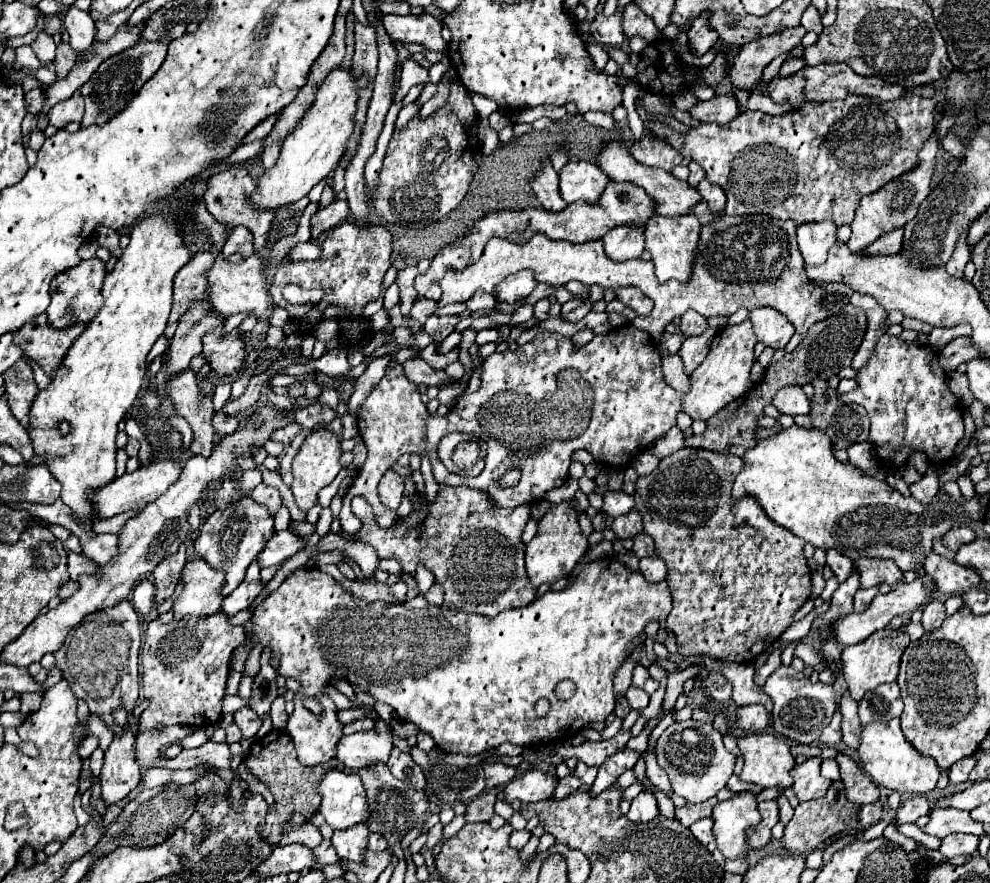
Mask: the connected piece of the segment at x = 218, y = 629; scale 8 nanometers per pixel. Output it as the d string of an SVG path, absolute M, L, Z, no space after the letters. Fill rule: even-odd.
M172 612L164 614L162 618L156 618L148 624L146 630L146 638L144 638L144 646L142 646L142 688L144 688L144 696L150 698L150 708L140 716L140 730L152 730L152 728L160 728L160 726L172 726L172 724L180 724L180 726L194 726L194 728L202 728L202 726L214 726L218 724L220 716L222 716L222 700L226 694L226 678L230 672L230 656L232 652L246 642L246 632L242 626L230 626L226 616L222 612L212 614L208 618L184 618L184 622L176 622L172 618Z

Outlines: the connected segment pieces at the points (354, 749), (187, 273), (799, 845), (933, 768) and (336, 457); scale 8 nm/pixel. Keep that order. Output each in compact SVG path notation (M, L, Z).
M378 720L378 730L342 736L338 742L336 758L342 764L368 768L374 764L386 764L392 748L392 730L384 720Z
M216 250L210 252L200 252L196 258L192 258L186 266L182 266L178 270L178 274L174 276L174 306L172 306L172 314L168 318L168 326L164 330L164 336L170 340L178 328L180 316L184 312L188 312L188 308L192 306L192 302L202 300L204 292L206 292L206 270L212 266L216 258Z
M838 780L830 786L828 794L822 800L816 802L800 802L796 806L794 818L786 824L782 844L786 850L790 850L794 856L808 856L812 850L822 848L826 842L830 842L836 834L852 834L862 832L868 826L876 824L880 820L880 802L856 806L854 802L848 802L844 794L844 784Z
M892 718L888 722L870 722L862 726L858 754L864 764L864 770L882 788L896 790L900 794L920 796L932 792L938 784L940 768L936 766L936 762L932 762L932 758L922 758L922 754L916 754L916 750L912 750L912 746L904 742L898 718Z
M316 430L304 440L300 452L292 460L292 476L294 476L292 494L294 494L294 500L302 512L308 512L314 504L318 504L318 492L324 486L328 486L342 470L340 454L342 454L342 450L340 450L338 436L328 430Z

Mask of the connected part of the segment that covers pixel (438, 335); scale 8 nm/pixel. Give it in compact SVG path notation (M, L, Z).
M432 315L424 324L424 330L434 338L434 340L444 340L448 334L454 332L457 323L459 322L458 316L436 316Z

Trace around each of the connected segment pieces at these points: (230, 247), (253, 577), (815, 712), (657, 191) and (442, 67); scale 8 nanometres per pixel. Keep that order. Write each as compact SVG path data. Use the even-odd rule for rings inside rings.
M234 228L232 234L228 236L228 242L224 244L224 256L232 256L240 254L244 258L254 254L254 242L252 242L252 234L248 234L248 230L244 228Z
M252 562L246 570L244 582L230 596L224 598L224 602L222 602L224 612L228 616L232 616L232 614L238 614L240 610L246 610L252 604L252 600L262 592L262 588L264 588L264 584L260 580L260 566L258 566L258 562Z
M780 666L762 686L762 690L772 698L774 702L774 730L784 736L794 740L796 744L812 744L818 740L820 732L830 724L834 712L838 710L836 704L836 692L828 684L812 684L808 676L802 672L796 672L792 666Z
M608 140L602 152L598 154L598 166L602 172L614 180L614 182L632 182L646 190L646 194L654 200L654 212L660 216L676 216L676 214L688 214L696 202L700 202L700 194L696 188L688 186L688 182L682 182L674 178L670 172L660 168L650 168L632 158L632 154L626 150L626 144L622 140Z
M445 58L444 60L433 64L431 66L431 69L429 69L429 77L430 77L430 82L432 83L438 83L443 74L448 71L452 67L452 64L449 60L449 58Z

